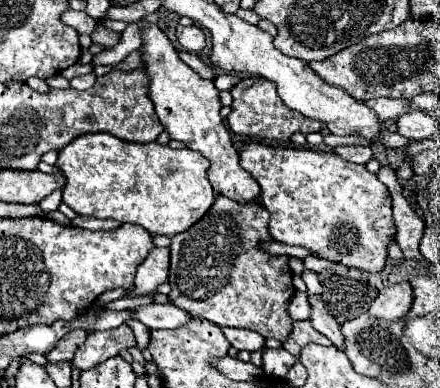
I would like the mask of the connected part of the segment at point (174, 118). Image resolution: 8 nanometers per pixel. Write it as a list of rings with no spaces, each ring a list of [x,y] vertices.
[[[143,24],[143,68],[147,68],[149,76],[149,96],[155,104],[157,116],[171,140],[183,142],[187,148],[201,152],[211,162],[211,172],[207,180],[219,196],[227,196],[239,204],[257,204],[259,202],[259,184],[257,180],[241,168],[239,154],[231,144],[231,134],[219,116],[221,102],[219,92],[211,80],[203,80],[197,72],[193,72],[187,64],[183,64],[177,56],[177,50],[163,34],[163,30],[155,24]]]

